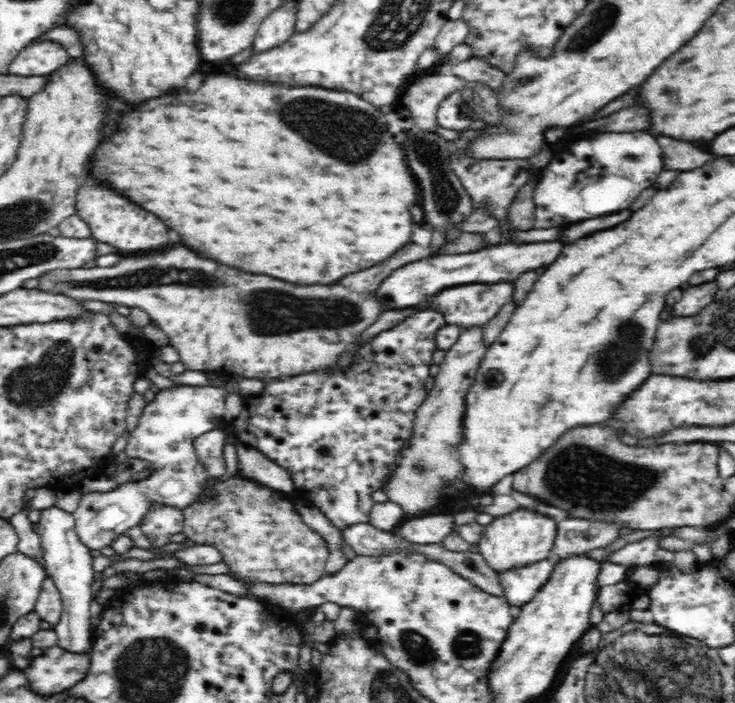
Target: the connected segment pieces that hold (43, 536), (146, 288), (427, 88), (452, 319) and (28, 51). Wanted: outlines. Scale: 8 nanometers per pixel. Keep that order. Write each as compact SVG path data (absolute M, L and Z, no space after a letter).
M53 505L40 510L40 519L37 523L43 563L48 571L49 578L54 581L64 603L62 619L53 627L58 635L57 644L68 650L83 651L92 647L94 637L94 630L89 625L90 602L93 600L91 595L94 578L93 557L90 555L90 550L80 543L75 533L73 512Z
M170 244L162 250L154 250L140 256L126 256L111 267L60 269L46 272L37 287L56 294L64 294L74 300L101 300L144 309L152 322L165 332L170 345L180 353L180 360L187 370L209 372L225 377L238 374L238 378L274 380L300 376L335 367L339 358L348 351L365 330L376 324L381 308L372 298L380 280L398 266L414 262L430 254L430 247L413 247L408 244L404 252L390 258L382 266L364 270L346 278L346 282L334 286L290 286L274 278L260 274L248 274L222 266L214 260L204 260L196 252L182 244Z
M432 74L414 84L406 92L404 102L414 112L420 128L428 134L436 134L439 126L436 110L439 110L440 102L452 94L464 94L469 89L467 80L454 75Z
M498 280L492 284L464 284L444 290L432 302L446 315L446 322L460 325L485 325L493 318L506 300L514 296L514 280Z
M41 39L27 46L5 69L6 74L18 77L47 75L62 69L72 61L71 56L55 42Z

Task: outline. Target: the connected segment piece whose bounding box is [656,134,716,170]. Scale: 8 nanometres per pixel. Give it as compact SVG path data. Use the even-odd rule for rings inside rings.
M656 134L658 142L664 148L664 162L666 168L680 168L680 170L694 170L698 166L704 166L712 160L716 160L714 154L700 152L690 146L690 142L682 138L674 138L668 134Z

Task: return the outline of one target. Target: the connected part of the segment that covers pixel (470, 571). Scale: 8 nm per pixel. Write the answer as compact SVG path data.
M416 545L417 549L430 554L430 557L441 558L446 565L453 567L458 574L469 580L476 588L482 592L507 600L504 583L484 560L480 553L466 551L465 553L455 553L442 549L441 545Z

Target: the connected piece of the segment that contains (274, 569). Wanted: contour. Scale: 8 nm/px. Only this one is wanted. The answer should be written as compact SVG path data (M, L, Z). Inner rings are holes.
M240 470L237 474L226 474L226 476L219 475L214 476L210 475L207 472L206 482L203 484L202 488L198 494L195 495L194 502L188 504L186 508L183 508L185 511L185 520L184 526L182 529L182 534L186 536L187 540L190 540L195 546L210 546L220 555L219 562L222 562L226 566L226 574L232 576L236 580L242 580L242 582L247 582L247 585L258 585L262 584L269 586L270 588L276 589L278 586L300 586L300 585L310 585L314 582L318 582L322 577L325 576L326 572L326 561L327 561L327 551L326 543L322 540L322 537L318 536L303 520L300 514L297 512L295 505L287 500L287 494L266 486L264 483L258 482L256 479L250 478L248 475L242 474Z

